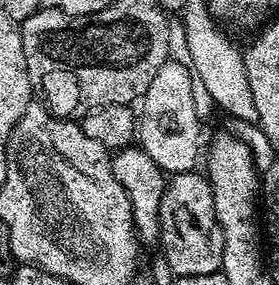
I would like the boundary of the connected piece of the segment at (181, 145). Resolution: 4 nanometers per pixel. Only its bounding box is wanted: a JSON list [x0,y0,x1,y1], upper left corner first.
[136,58,201,175]

